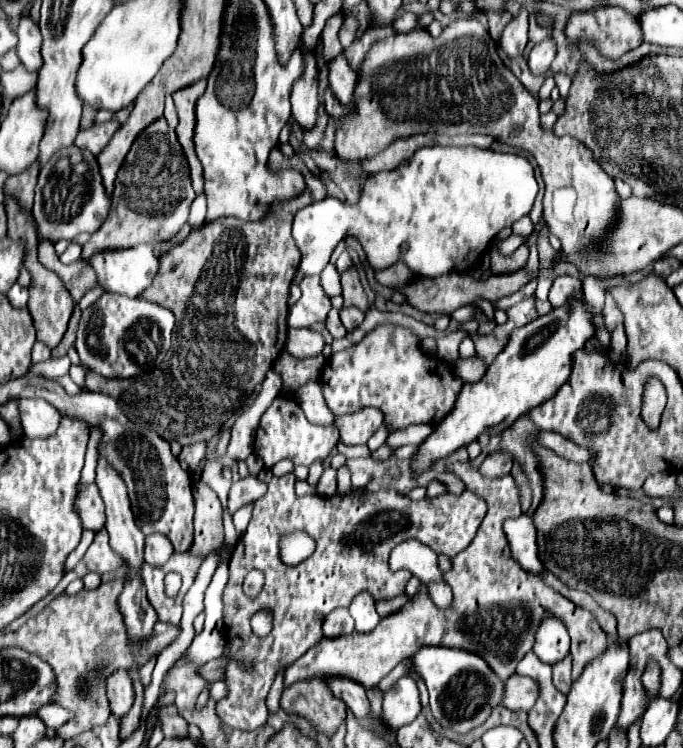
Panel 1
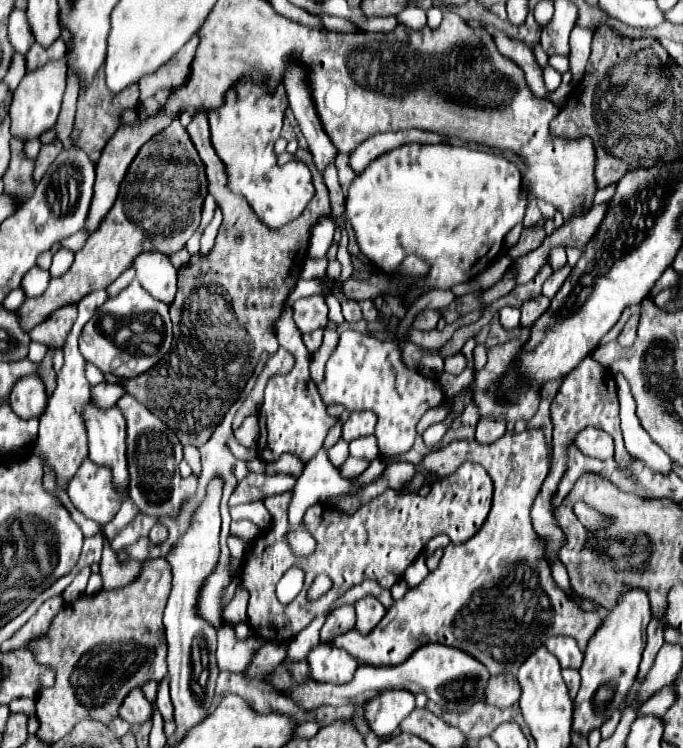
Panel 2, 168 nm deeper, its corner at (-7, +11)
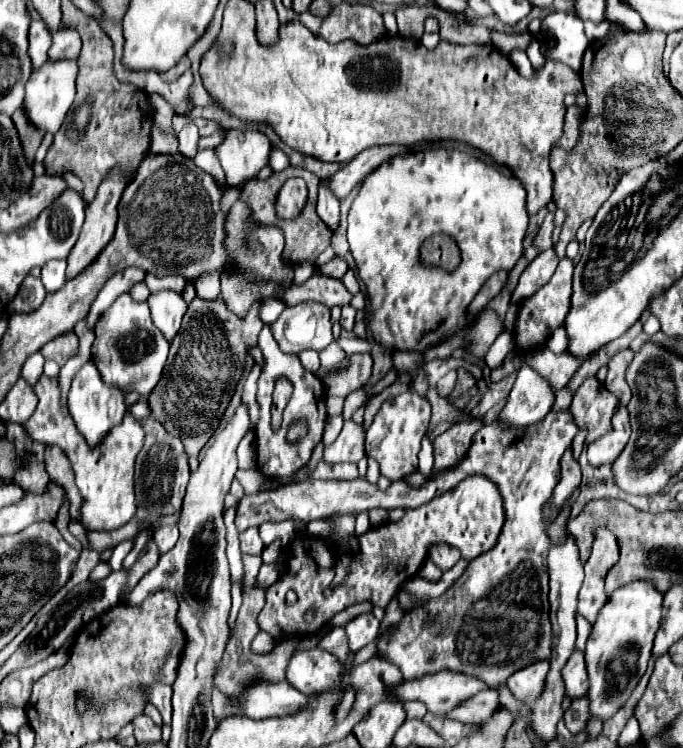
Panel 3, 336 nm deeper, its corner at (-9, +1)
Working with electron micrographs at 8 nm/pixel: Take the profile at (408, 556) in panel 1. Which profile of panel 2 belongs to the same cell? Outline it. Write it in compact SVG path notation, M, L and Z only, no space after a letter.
M419 554L419 558L407 568L407 572L405 572L405 580L409 582L409 586L413 588L413 586L417 586L425 576L429 574L429 570L427 570L427 564L425 564L425 554Z

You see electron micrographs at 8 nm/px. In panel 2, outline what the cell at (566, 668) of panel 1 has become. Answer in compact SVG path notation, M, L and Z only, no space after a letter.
M565 668L565 670L563 670L563 680L565 680L567 688L569 688L569 694L575 696L577 690L579 690L579 670L575 670L575 668Z

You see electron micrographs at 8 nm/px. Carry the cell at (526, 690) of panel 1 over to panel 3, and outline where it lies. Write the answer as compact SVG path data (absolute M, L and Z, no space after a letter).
M483 690L475 694L475 698L467 698L467 702L463 702L463 706L457 706L457 710L451 710L451 714L445 714L445 718L459 720L465 724L481 724L497 710L497 706L497 690Z

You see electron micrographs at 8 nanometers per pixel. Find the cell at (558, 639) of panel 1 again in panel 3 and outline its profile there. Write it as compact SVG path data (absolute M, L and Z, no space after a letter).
M573 652L561 674L565 680L565 694L569 698L585 698L589 694L589 676L583 652Z

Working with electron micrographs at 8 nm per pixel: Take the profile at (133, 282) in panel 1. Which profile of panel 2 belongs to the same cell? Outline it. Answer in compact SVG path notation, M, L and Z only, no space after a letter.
M157 250L141 252L131 264L135 270L135 280L153 296L171 304L177 290L177 270L169 258Z

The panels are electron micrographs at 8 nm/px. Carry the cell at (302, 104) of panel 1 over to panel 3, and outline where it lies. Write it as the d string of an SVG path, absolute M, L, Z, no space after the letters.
M321 180L321 186L319 186L317 214L333 232L339 228L339 202L335 200L335 196L325 186L325 180Z

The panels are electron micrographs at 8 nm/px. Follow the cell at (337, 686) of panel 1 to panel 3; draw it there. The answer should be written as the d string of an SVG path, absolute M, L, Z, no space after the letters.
M299 650L289 660L285 680L289 686L295 686L301 694L315 694L329 690L339 684L341 678L341 664L333 660L329 652L313 650Z

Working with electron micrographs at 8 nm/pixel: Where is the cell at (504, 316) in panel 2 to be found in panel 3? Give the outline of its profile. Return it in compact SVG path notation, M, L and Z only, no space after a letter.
M503 332L501 338L495 340L495 346L489 348L489 352L487 352L487 356L485 356L485 364L487 364L491 370L499 368L499 366L503 364L505 356L511 352L513 346L509 346L509 342L513 342L513 334L511 334L511 332Z

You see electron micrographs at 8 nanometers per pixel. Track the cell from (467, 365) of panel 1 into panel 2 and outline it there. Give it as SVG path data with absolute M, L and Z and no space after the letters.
M463 352L445 358L445 372L449 372L449 374L461 374L465 368L467 368L467 358L463 356Z

